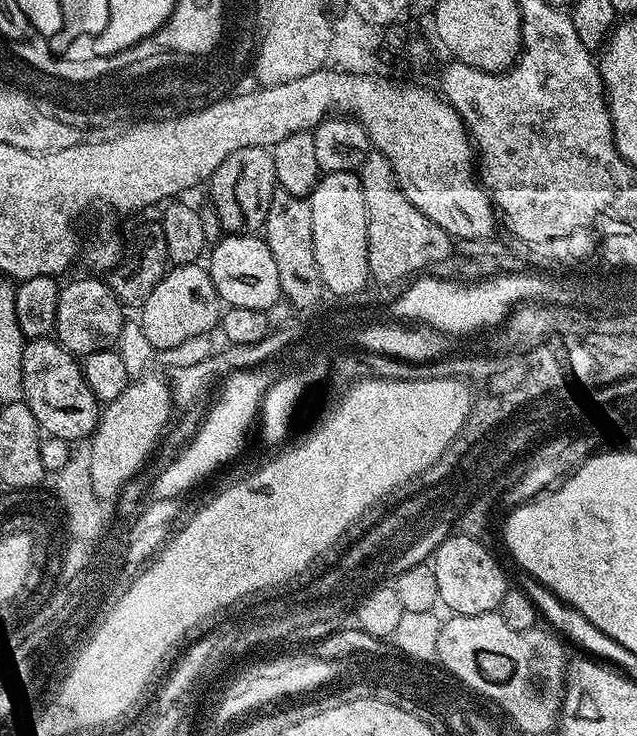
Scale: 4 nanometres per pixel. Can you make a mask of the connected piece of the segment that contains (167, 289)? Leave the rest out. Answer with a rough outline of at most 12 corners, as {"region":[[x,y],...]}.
{"region":[[169,267],[138,315],[153,349],[219,325],[208,270]]}

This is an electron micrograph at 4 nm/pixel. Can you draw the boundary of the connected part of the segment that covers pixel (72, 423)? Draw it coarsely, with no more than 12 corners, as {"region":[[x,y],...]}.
{"region":[[55,338],[28,340],[23,399],[41,433],[91,437],[102,405]]}

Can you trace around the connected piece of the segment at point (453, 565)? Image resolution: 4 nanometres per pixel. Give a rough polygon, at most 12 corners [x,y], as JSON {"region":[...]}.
{"region":[[474,537],[430,557],[449,613],[497,611],[510,581]]}

